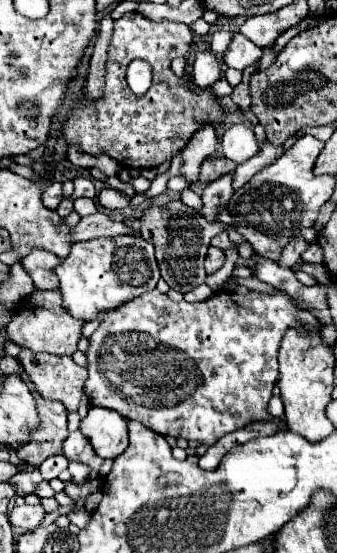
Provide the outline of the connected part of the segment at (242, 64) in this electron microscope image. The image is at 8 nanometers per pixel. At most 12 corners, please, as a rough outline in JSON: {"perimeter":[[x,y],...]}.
{"perimeter":[[234,34],[222,60],[236,70],[252,66],[262,48]]}

